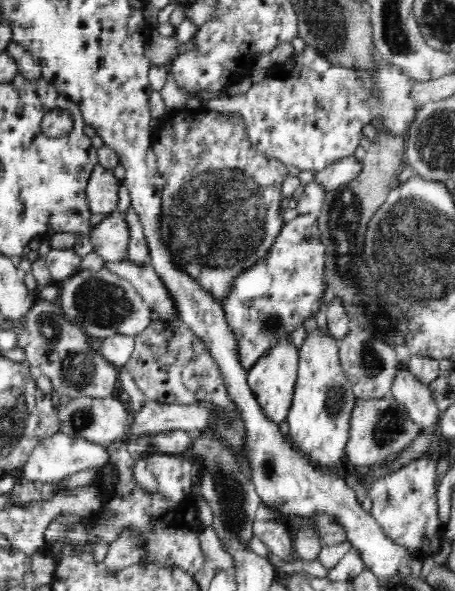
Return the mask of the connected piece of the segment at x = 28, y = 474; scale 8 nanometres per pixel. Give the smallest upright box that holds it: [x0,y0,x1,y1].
[20,433,109,480]

